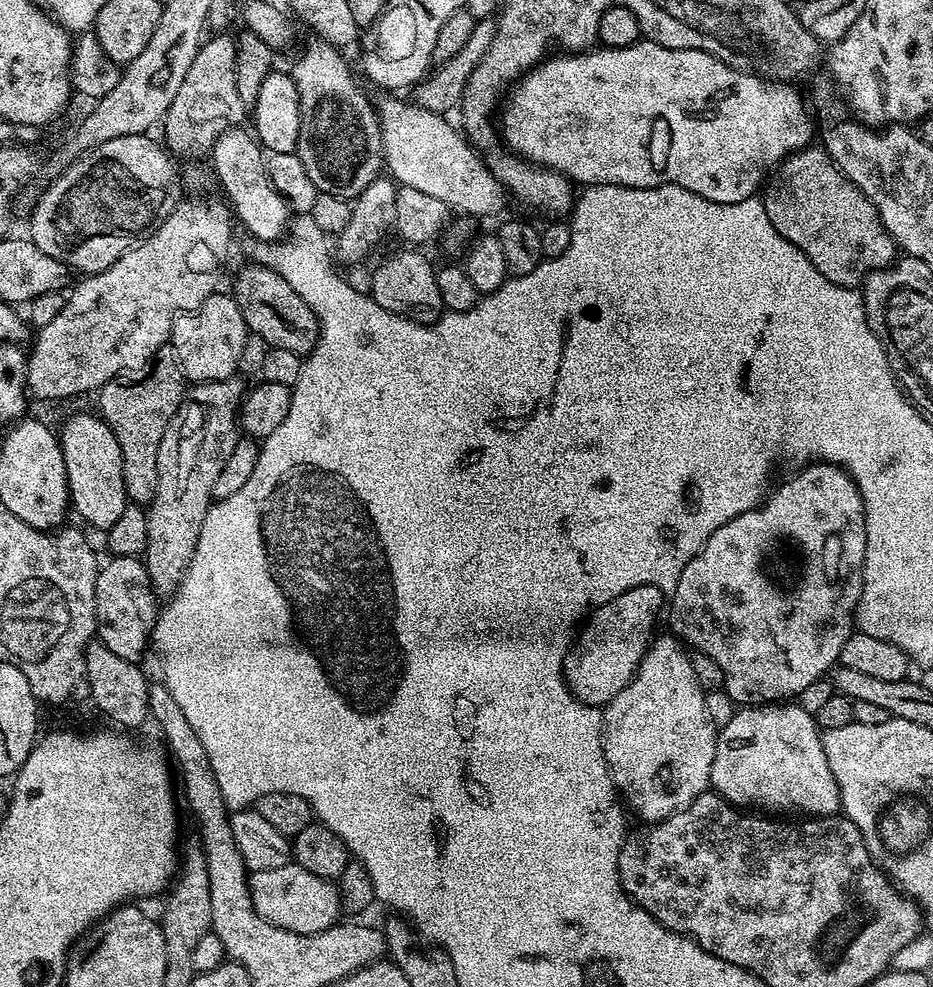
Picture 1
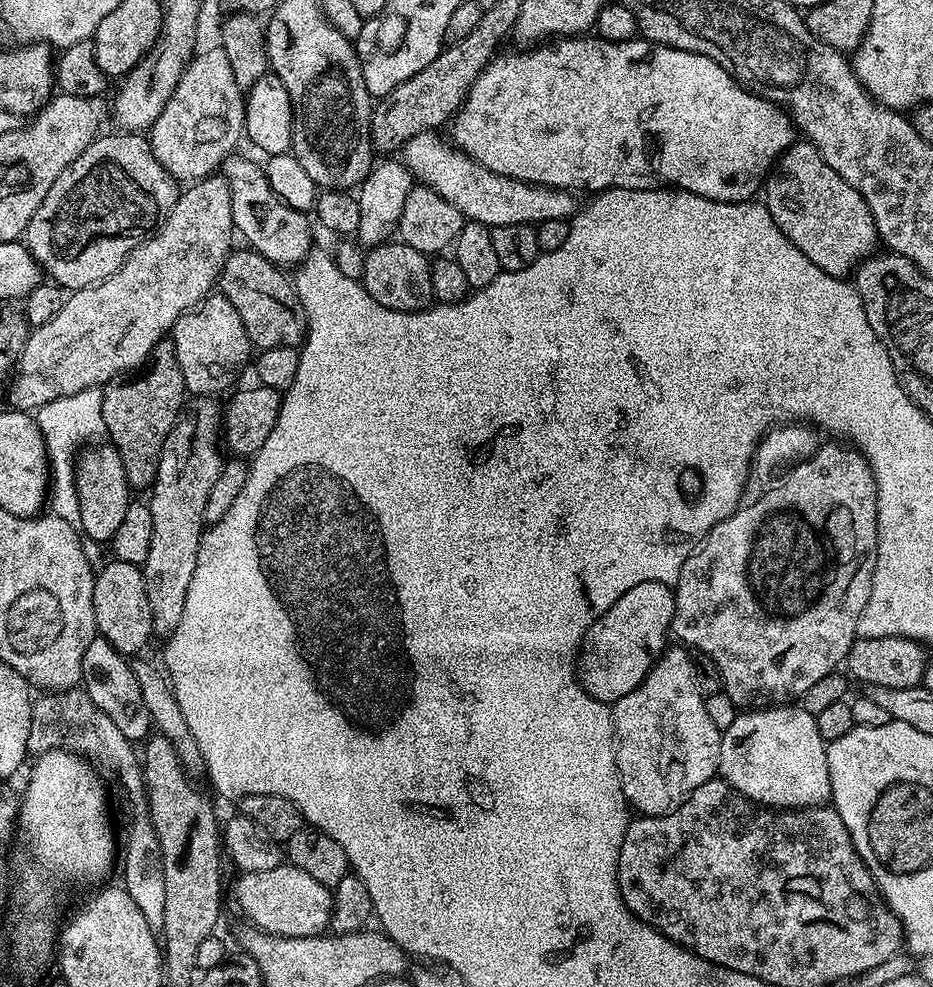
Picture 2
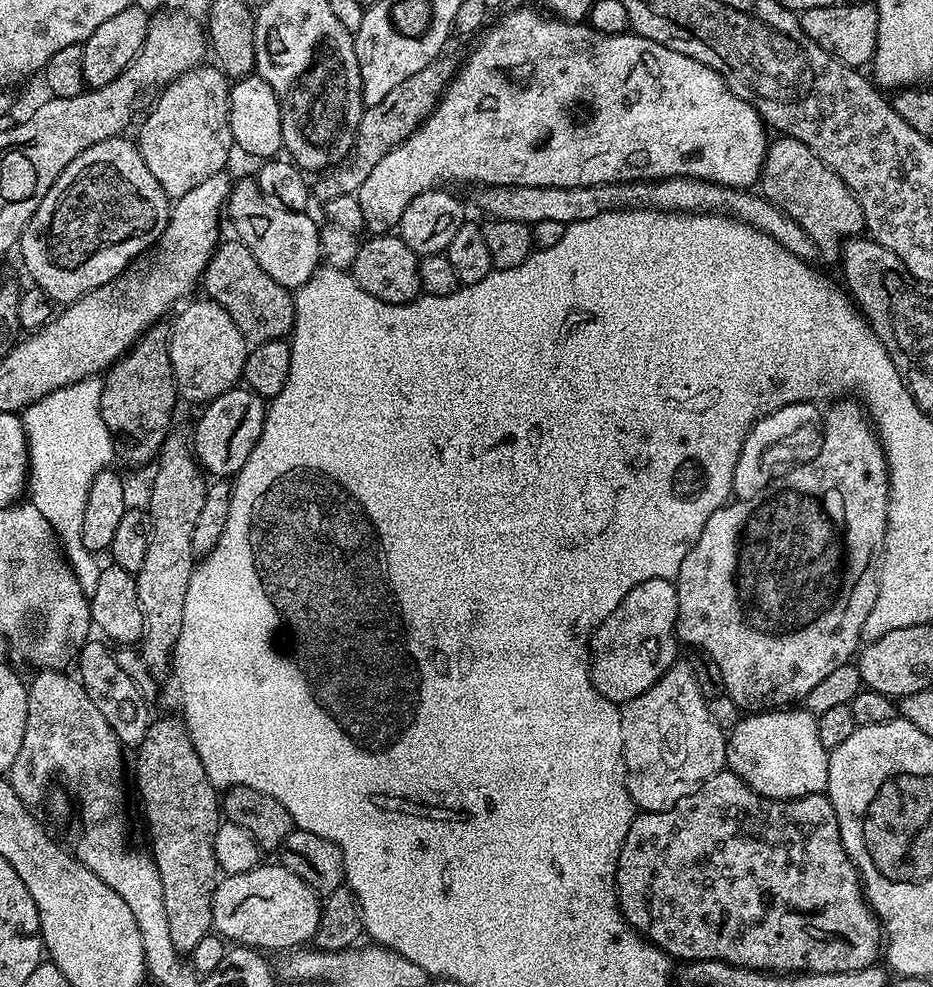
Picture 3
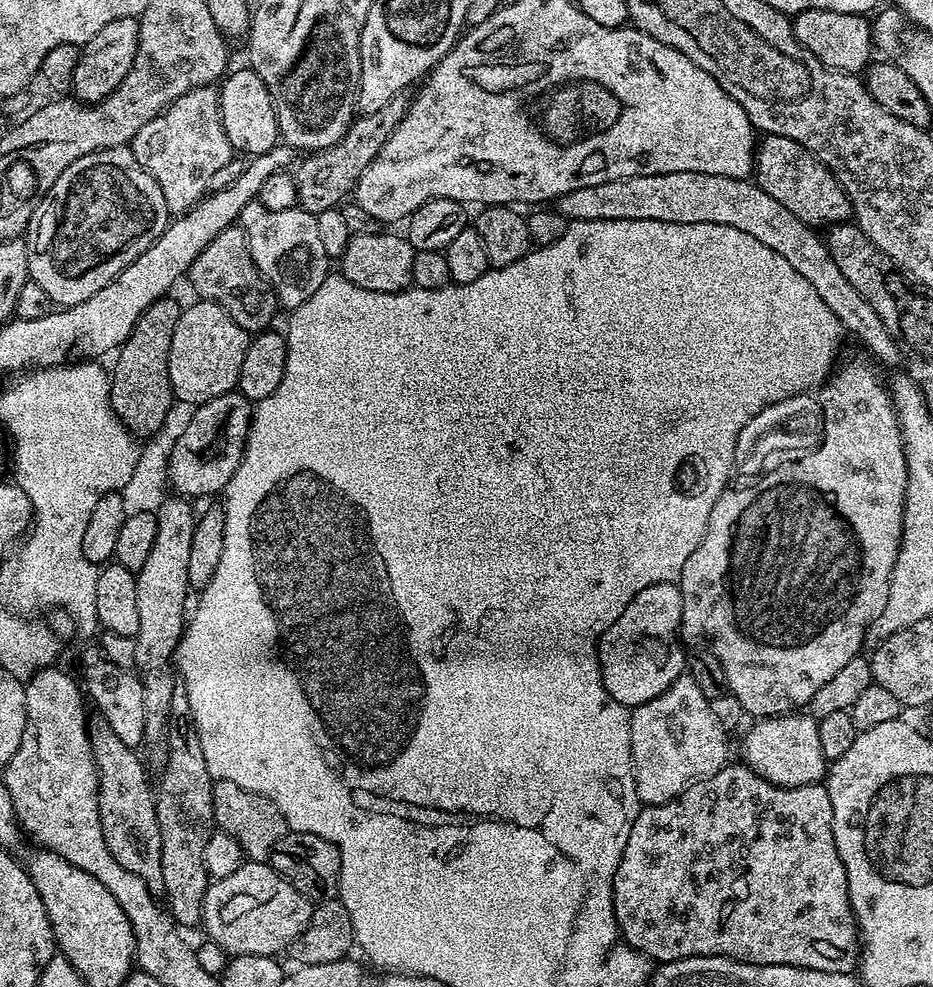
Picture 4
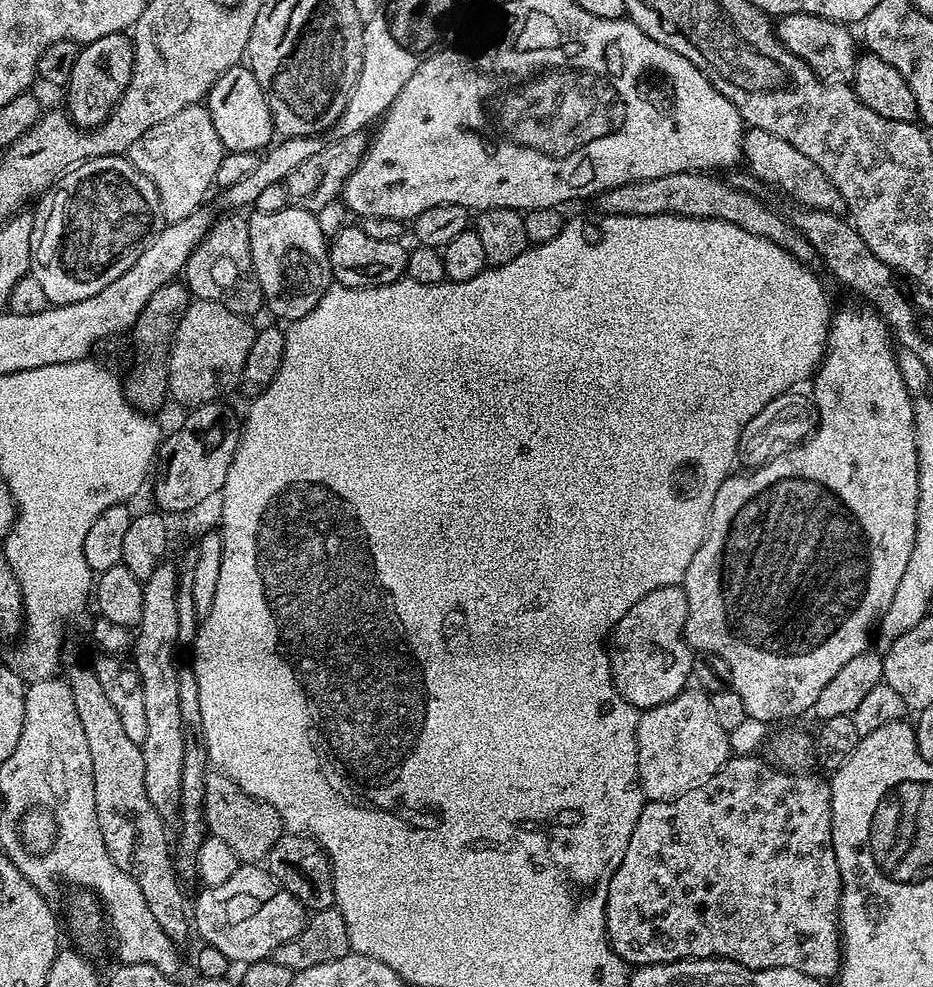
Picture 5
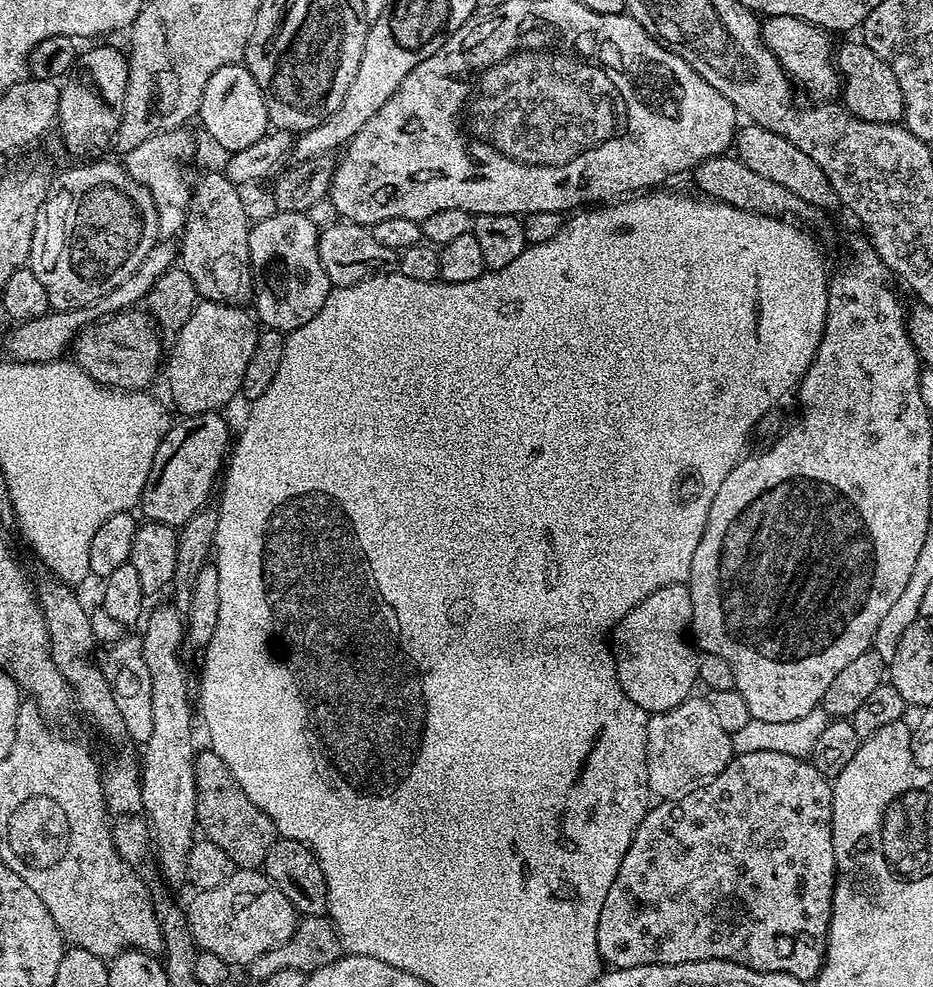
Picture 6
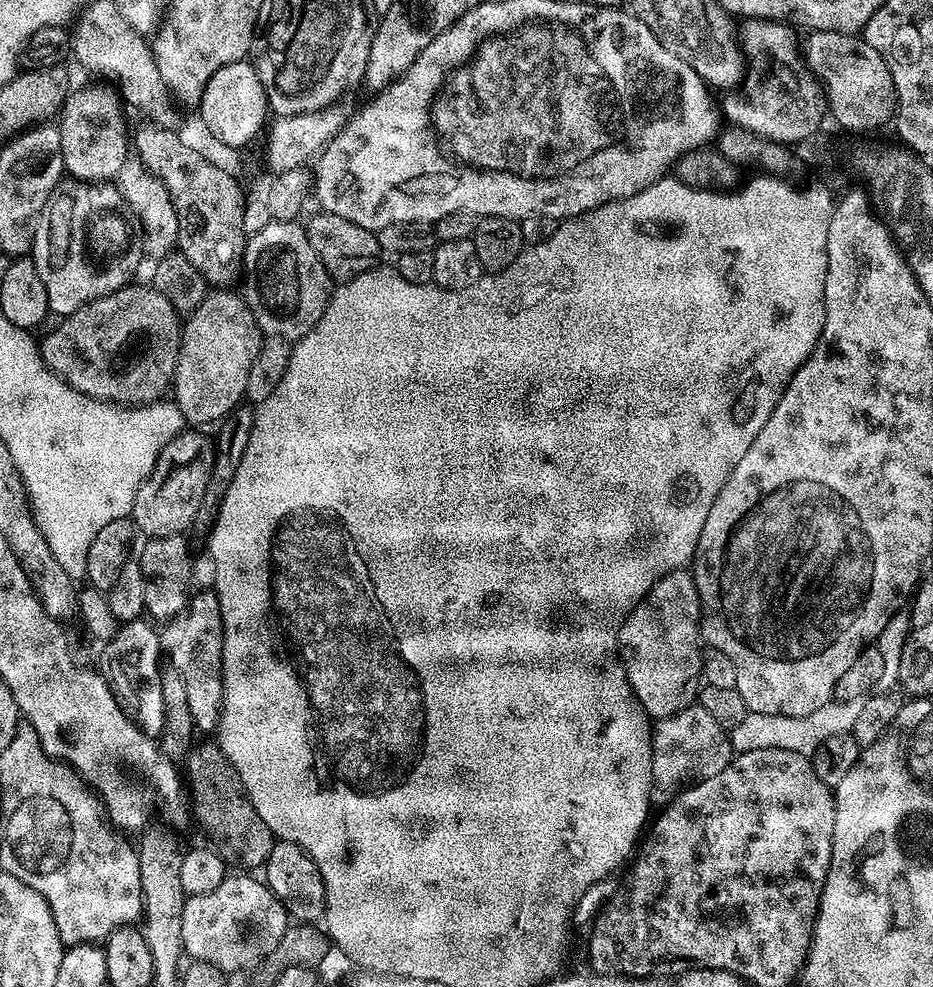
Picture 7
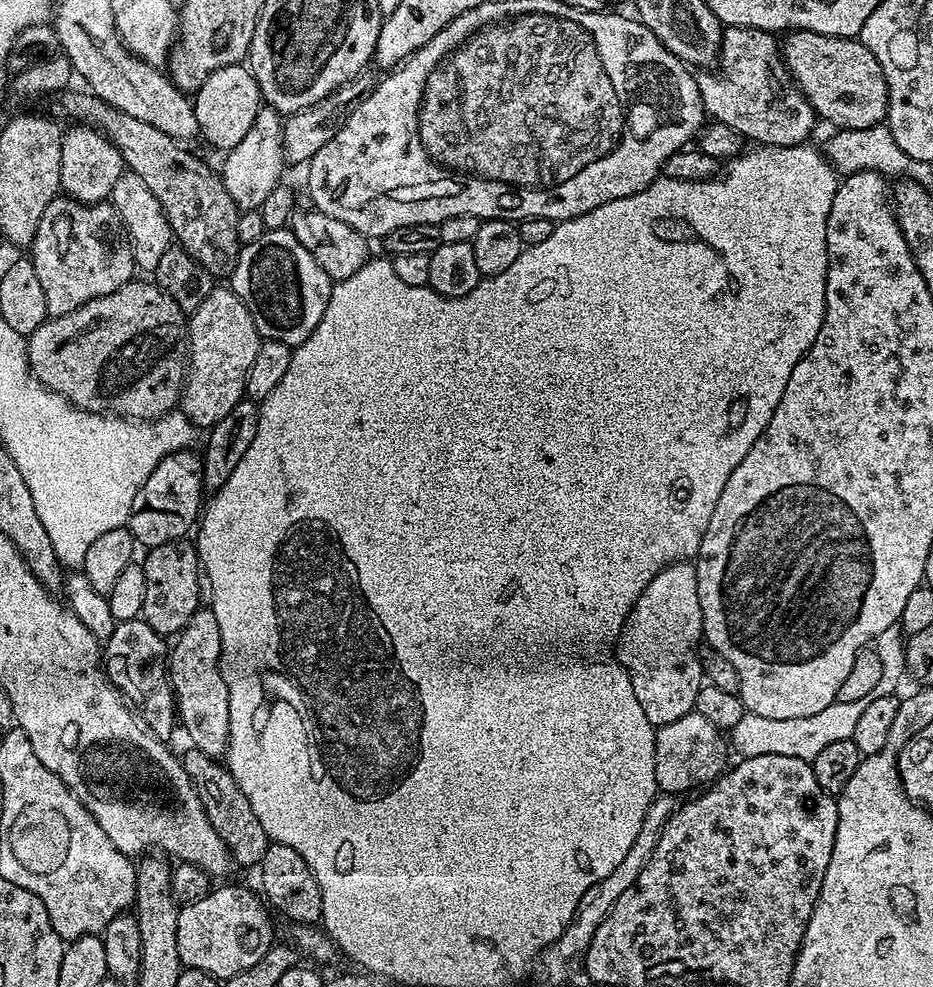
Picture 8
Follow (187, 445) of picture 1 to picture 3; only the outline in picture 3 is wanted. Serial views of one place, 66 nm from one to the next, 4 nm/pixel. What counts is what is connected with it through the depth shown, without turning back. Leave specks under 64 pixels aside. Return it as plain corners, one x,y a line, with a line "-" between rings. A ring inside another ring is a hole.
191,455
166,456
159,461
160,469
152,480
152,497
146,503
146,510
152,516
146,562
142,562
142,570
134,573
144,619
144,636
138,647
142,662
146,662
150,674
157,678
169,675
172,651
178,642
178,634
182,634
186,590
198,560
194,554
194,525
198,523
198,514
208,493
205,473

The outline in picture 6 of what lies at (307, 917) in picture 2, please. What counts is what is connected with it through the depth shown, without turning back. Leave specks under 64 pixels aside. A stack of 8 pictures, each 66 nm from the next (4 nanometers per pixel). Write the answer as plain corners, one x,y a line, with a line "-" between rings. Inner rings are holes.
236,870
232,876
222,882
222,886
214,886
205,892
197,891
196,897
192,900
192,905
187,905
188,928
192,932
192,937
197,949
201,952
218,954
228,965
247,966
258,954
266,954
266,950
274,950
274,946
282,946
290,934
294,934
298,923
298,913
296,907
274,886
271,880
260,870

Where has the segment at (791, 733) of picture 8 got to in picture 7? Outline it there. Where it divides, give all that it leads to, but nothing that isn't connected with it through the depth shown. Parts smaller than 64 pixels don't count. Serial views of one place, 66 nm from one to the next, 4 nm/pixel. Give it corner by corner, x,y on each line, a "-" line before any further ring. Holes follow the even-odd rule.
862,700
850,703
833,701
823,704
811,714
802,716
768,715
749,712
749,714
729,731
729,740
735,753
748,753
750,750
782,749
811,757
811,754
833,734
851,732
855,719
862,711

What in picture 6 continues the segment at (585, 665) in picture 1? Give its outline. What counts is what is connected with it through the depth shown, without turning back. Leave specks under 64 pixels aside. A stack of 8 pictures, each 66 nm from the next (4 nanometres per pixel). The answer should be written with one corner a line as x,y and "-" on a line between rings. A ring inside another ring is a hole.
687,583
671,584
642,598
612,629
610,647
616,659
618,682
626,698
642,706
642,710
650,714
665,712
693,695
692,687
697,687
700,666
697,649
686,635
691,622
692,603

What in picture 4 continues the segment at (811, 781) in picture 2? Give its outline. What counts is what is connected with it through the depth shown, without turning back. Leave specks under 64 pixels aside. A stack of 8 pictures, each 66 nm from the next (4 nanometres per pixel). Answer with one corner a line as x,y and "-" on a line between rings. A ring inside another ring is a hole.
807,714
769,716
755,721
753,729
743,736
743,763
763,780
779,788
818,784
825,779
826,761
818,743
818,723

